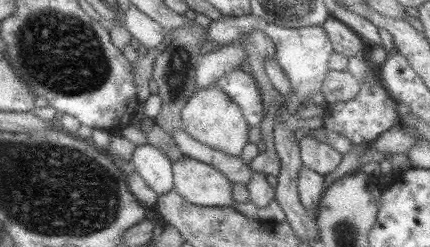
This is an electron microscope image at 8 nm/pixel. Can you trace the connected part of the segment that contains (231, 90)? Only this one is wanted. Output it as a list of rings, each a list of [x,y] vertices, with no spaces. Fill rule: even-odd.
[[[234,67],[222,75],[216,84],[234,104],[238,105],[249,127],[260,124],[264,116],[264,107],[252,75]]]

